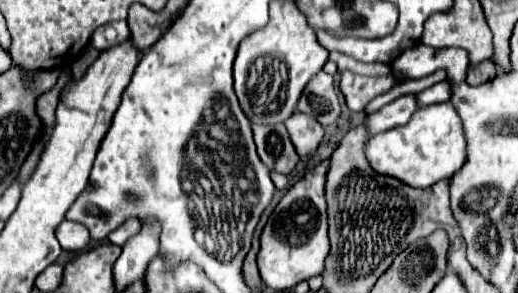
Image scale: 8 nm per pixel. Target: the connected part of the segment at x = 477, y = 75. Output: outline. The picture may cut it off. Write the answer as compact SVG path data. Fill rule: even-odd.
M485 60L479 64L467 74L466 81L469 85L477 86L496 76L492 62Z

